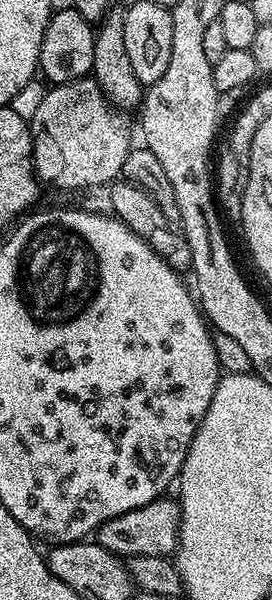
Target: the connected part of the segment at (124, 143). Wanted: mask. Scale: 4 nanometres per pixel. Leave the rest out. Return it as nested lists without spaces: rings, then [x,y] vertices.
[[[84,78],[57,84],[46,89],[35,113],[29,116],[31,130],[31,162],[36,177],[44,185],[56,184],[59,188],[99,188],[110,185],[122,173],[125,158],[131,153],[133,141],[122,111],[116,110],[94,78]]]

